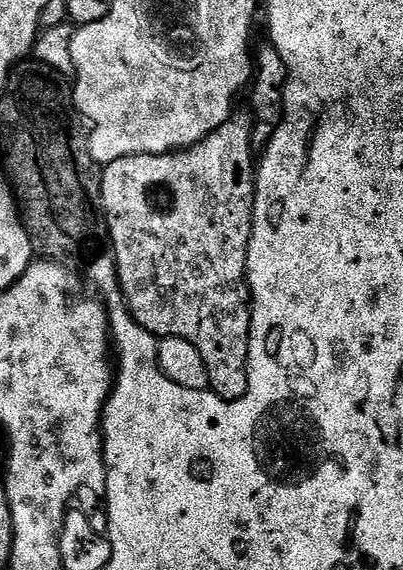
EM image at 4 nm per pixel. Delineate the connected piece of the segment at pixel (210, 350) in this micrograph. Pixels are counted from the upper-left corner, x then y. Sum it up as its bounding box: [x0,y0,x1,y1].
[99,113,256,402]

